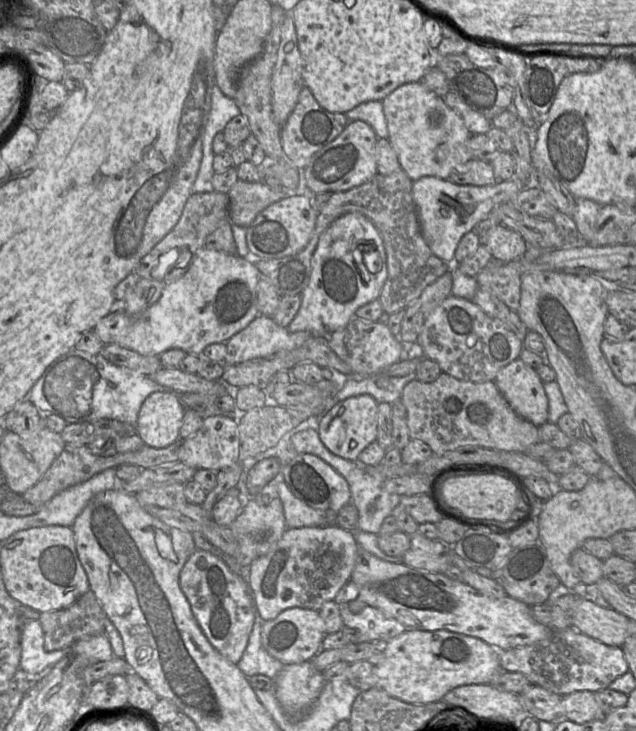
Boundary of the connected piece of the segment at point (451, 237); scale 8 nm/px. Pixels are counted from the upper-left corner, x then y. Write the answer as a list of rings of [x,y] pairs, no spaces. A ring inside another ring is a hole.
[[[424,176],[413,181],[412,196],[423,238],[433,254],[445,262],[455,258],[455,251],[461,238],[486,218],[498,204],[512,198],[525,189],[525,183],[513,176],[509,180],[492,185],[458,185],[447,179]]]

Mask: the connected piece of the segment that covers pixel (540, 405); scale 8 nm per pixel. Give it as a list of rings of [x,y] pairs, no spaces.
[[[518,358],[501,368],[494,382],[520,417],[537,427],[548,422],[548,397],[535,369]]]

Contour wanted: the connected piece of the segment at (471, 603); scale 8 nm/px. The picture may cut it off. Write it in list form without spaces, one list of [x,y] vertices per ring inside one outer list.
[[[360,549],[350,580],[357,585],[360,598],[365,603],[395,618],[407,630],[449,630],[478,638],[498,651],[531,645],[550,638],[554,633],[552,629],[533,618],[529,605],[508,595],[503,598],[485,595],[464,582],[447,578],[442,573],[390,563],[365,550]]]

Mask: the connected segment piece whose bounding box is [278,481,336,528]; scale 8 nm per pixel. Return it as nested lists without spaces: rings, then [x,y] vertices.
[[[285,481],[278,484],[278,493],[287,528],[335,525],[336,513],[326,513],[310,507],[292,493]]]

